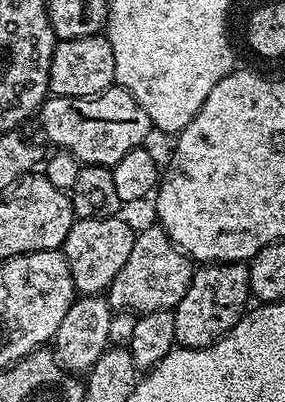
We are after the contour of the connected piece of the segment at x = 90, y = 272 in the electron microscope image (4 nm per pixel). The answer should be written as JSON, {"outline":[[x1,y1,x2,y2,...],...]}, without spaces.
{"outline":[[122,217,81,218,73,221,63,244,63,252,71,266,72,279,81,295,103,293,124,266,136,232]]}

